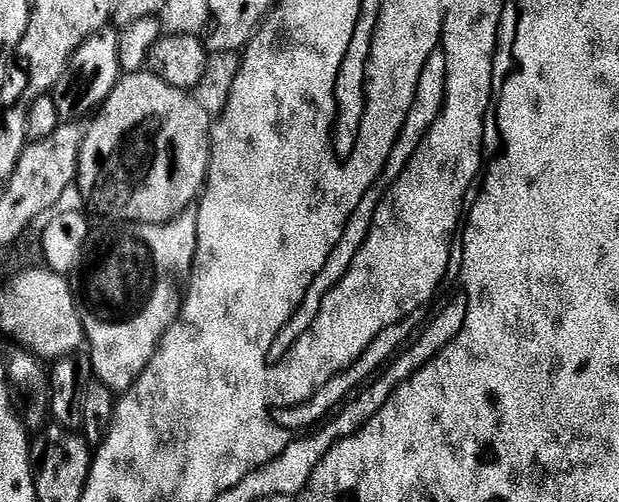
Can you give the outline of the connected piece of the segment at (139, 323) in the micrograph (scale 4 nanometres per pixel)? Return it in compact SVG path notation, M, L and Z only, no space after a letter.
M189 207L165 225L134 225L112 223L100 234L89 240L82 258L84 278L80 281L78 304L84 318L84 335L92 358L95 380L117 395L123 395L146 371L150 359L156 353L160 340L180 315L184 294L192 275L198 243L198 215Z

